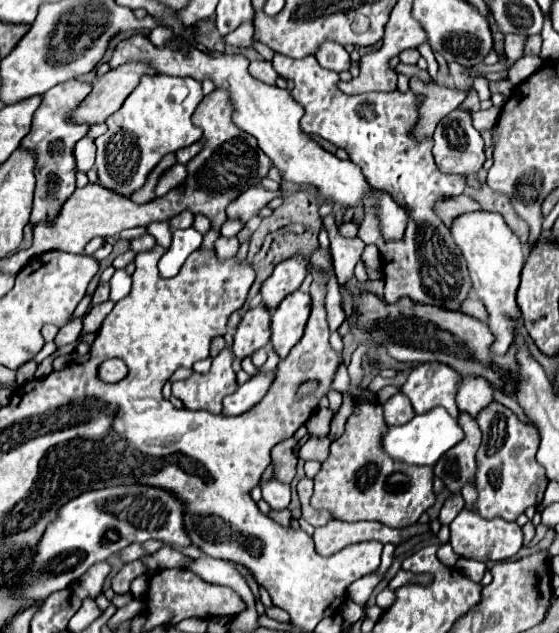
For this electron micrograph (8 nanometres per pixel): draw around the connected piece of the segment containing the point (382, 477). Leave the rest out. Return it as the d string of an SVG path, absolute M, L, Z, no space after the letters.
M377 402L355 404L347 418L345 432L331 442L329 456L315 476L315 492L311 496L313 508L325 508L337 520L377 520L391 528L415 524L423 512L435 504L433 468L411 466L393 460L383 450L381 442L387 434L383 408Z

